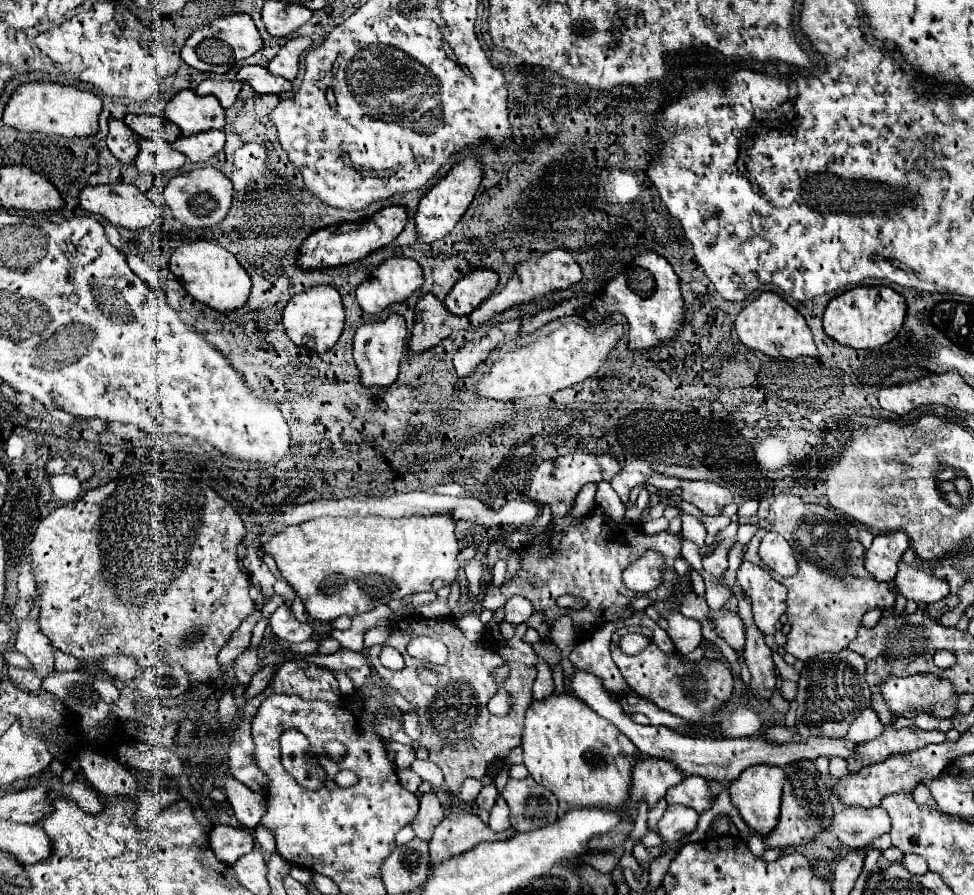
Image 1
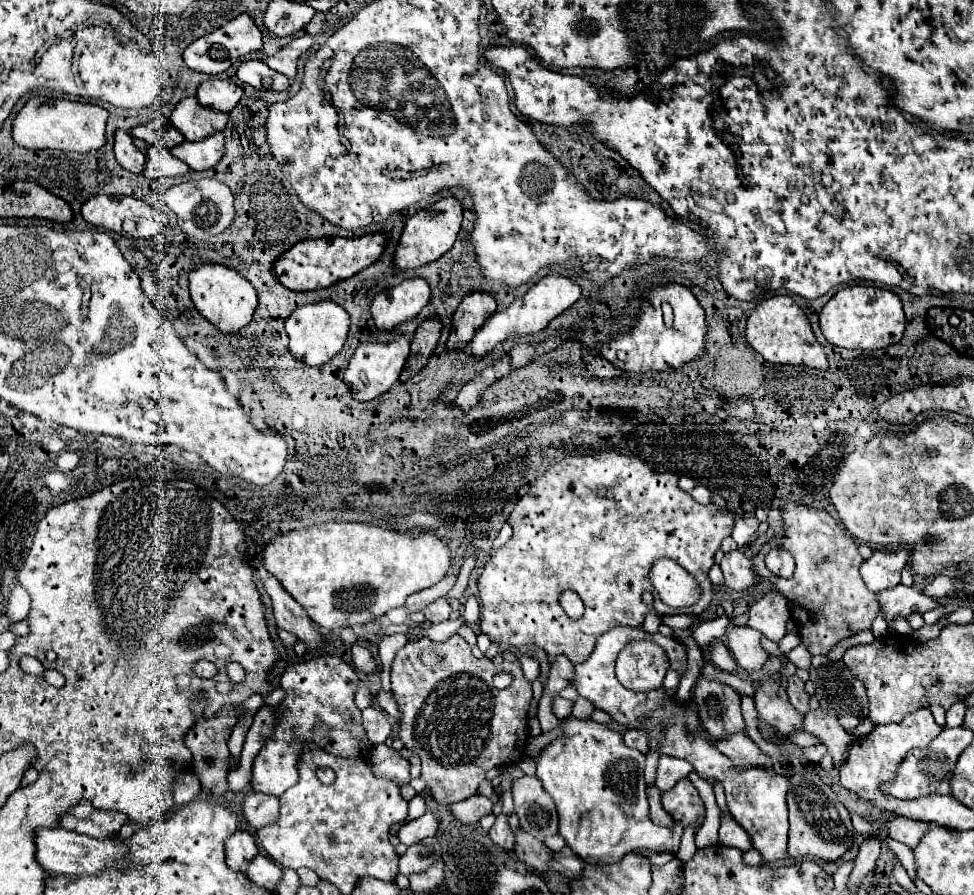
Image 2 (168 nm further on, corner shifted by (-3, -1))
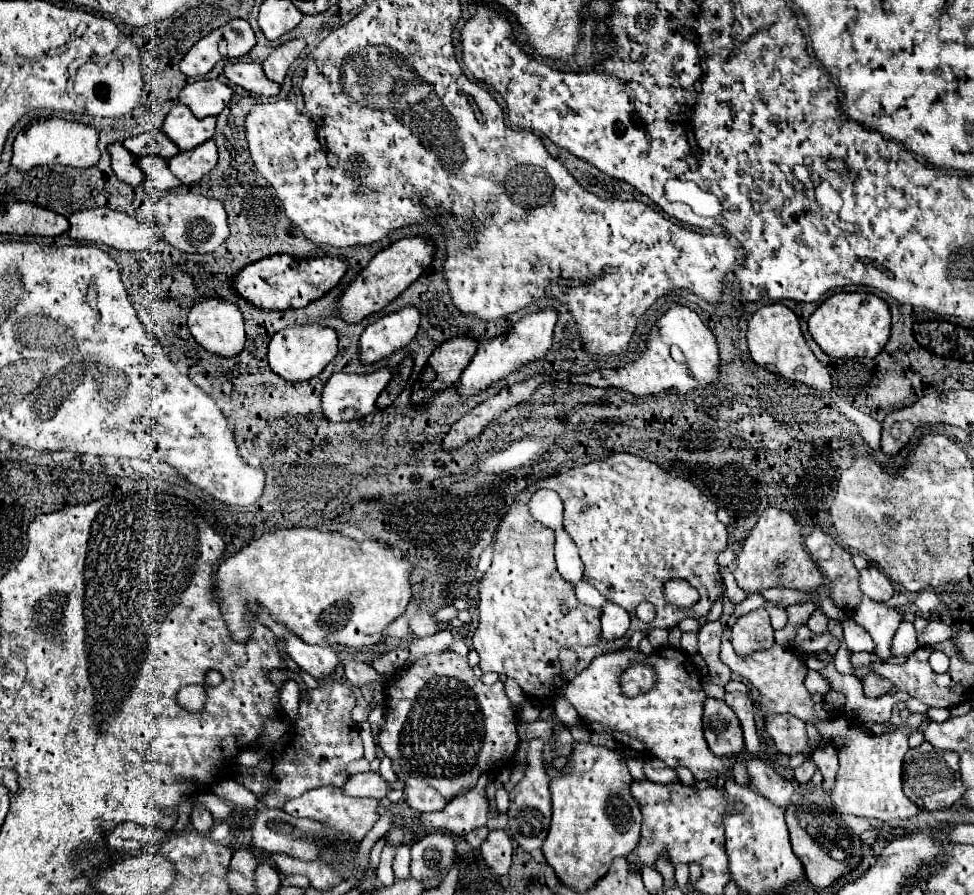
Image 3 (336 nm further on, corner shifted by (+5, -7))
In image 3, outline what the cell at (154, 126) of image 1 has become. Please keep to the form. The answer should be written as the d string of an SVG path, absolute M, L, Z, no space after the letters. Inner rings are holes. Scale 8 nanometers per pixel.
M149 130L139 136L131 136L123 144L135 156L157 154L157 156L169 160L171 156L175 156L179 152L179 148L163 134L163 130Z

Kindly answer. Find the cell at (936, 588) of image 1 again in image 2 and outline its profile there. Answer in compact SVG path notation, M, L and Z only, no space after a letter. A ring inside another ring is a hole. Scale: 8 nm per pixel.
M903 584L879 592L877 598L879 598L881 614L887 620L887 630L889 632L895 632L895 626L893 626L895 618L907 618L913 612L923 614L923 612L939 606L933 598L925 596L919 588L915 588L915 586L907 588Z

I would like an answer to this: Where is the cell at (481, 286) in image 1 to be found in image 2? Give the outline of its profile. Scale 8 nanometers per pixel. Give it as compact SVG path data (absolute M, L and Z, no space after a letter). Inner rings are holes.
M485 292L465 296L453 316L453 328L447 340L447 350L449 352L463 350L475 336L475 330L479 330L479 326L483 326L483 322L491 314L495 314L495 310L497 310L497 304L493 296Z

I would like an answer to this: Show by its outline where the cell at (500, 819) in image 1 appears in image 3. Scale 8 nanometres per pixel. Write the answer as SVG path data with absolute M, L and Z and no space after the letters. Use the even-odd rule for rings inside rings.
M491 830L485 842L481 844L481 856L483 860L499 874L505 876L511 868L511 852L513 844L511 838L505 834L505 830Z

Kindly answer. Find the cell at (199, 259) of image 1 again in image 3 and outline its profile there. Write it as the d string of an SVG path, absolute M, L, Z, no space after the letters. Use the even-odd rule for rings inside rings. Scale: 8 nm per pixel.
M201 298L189 312L189 332L209 352L235 356L245 346L243 314L223 298Z

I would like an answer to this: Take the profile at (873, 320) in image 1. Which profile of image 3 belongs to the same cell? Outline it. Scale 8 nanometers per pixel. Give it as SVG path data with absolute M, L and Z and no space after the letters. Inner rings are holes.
M839 292L829 296L809 318L809 332L821 350L833 358L875 358L891 334L891 314L885 300L869 292Z

